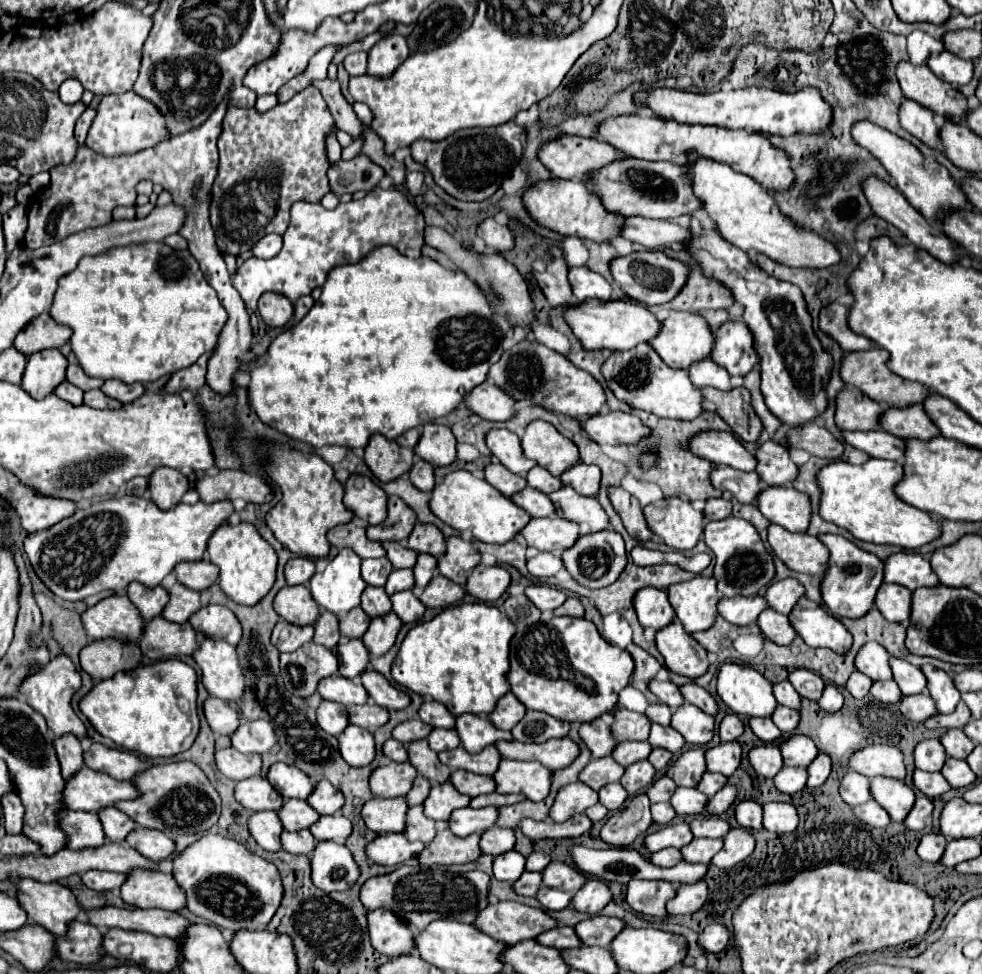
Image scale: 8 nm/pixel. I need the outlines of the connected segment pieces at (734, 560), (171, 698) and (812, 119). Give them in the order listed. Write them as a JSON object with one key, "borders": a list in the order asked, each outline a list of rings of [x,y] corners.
{"borders":[[[[728,517],[722,521],[706,523],[704,527],[704,541],[712,549],[716,557],[714,565],[714,579],[718,583],[718,591],[722,597],[752,597],[764,591],[776,575],[776,567],[772,555],[768,555],[756,527],[740,517]]],[[[180,659],[140,665],[94,685],[80,701],[80,709],[92,727],[116,745],[144,757],[172,757],[188,751],[200,731],[196,681],[196,671]]],[[[748,87],[736,91],[712,91],[712,93],[688,93],[680,89],[654,89],[650,93],[640,91],[636,95],[640,103],[650,107],[654,115],[662,119],[676,119],[690,125],[720,125],[726,129],[762,131],[772,135],[796,135],[796,133],[824,133],[832,125],[832,107],[822,99],[816,87],[802,87],[796,93],[772,91],[768,87]]]]}

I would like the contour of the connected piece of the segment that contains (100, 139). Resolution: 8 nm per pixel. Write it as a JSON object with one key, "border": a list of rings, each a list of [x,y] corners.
{"border":[[[128,91],[122,95],[106,95],[100,101],[86,145],[102,155],[122,155],[152,147],[164,139],[168,139],[168,131],[164,127],[164,117],[160,111],[150,101],[138,97],[134,91]]]}

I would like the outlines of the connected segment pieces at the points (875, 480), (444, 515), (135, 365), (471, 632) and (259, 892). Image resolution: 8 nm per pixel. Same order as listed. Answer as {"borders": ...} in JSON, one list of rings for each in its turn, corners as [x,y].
{"borders":[[[[870,459],[864,465],[852,465],[846,461],[834,461],[820,469],[818,473],[818,485],[822,489],[820,499],[820,517],[826,521],[832,521],[844,529],[848,529],[856,539],[870,541],[878,545],[896,545],[900,549],[918,549],[926,543],[932,543],[942,535],[940,521],[936,521],[932,515],[904,503],[896,493],[894,487],[900,483],[900,477],[904,475],[904,467],[898,461],[882,461],[882,459]]],[[[454,471],[444,477],[440,485],[434,487],[432,499],[430,499],[432,513],[442,519],[446,525],[458,529],[460,533],[470,533],[472,537],[484,541],[484,543],[508,543],[518,535],[530,521],[530,515],[520,509],[516,503],[512,503],[508,497],[504,497],[500,491],[496,491],[490,483],[484,479],[476,479],[468,471]]],[[[156,241],[112,247],[108,253],[84,257],[72,273],[60,277],[50,315],[74,331],[70,345],[86,375],[120,379],[124,383],[150,383],[194,365],[200,355],[216,347],[218,335],[228,319],[216,291],[206,283],[190,251],[176,251]]],[[[462,603],[444,609],[428,623],[412,627],[402,641],[392,665],[392,677],[414,693],[440,701],[452,715],[488,715],[502,695],[510,691],[510,639],[516,627],[496,607],[486,603]]],[[[210,833],[174,857],[172,875],[186,891],[188,909],[194,915],[232,931],[266,929],[284,895],[280,871],[274,863],[250,853],[232,839]]]]}

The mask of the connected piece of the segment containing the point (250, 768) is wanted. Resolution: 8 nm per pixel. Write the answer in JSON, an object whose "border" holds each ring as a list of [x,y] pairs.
{"border":[[[230,747],[230,749],[216,751],[216,765],[228,779],[242,781],[242,779],[260,775],[262,757],[260,755],[244,755]]]}

